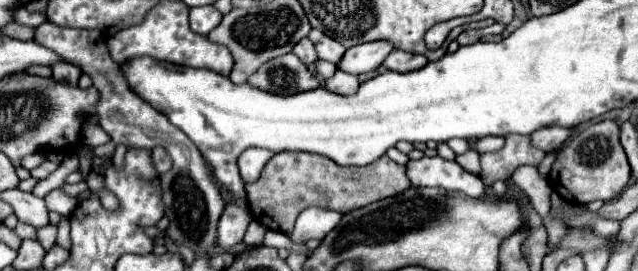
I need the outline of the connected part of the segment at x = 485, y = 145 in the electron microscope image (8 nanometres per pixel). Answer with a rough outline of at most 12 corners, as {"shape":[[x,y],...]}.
{"shape":[[503,137],[477,139],[473,149],[477,153],[499,151]]}

